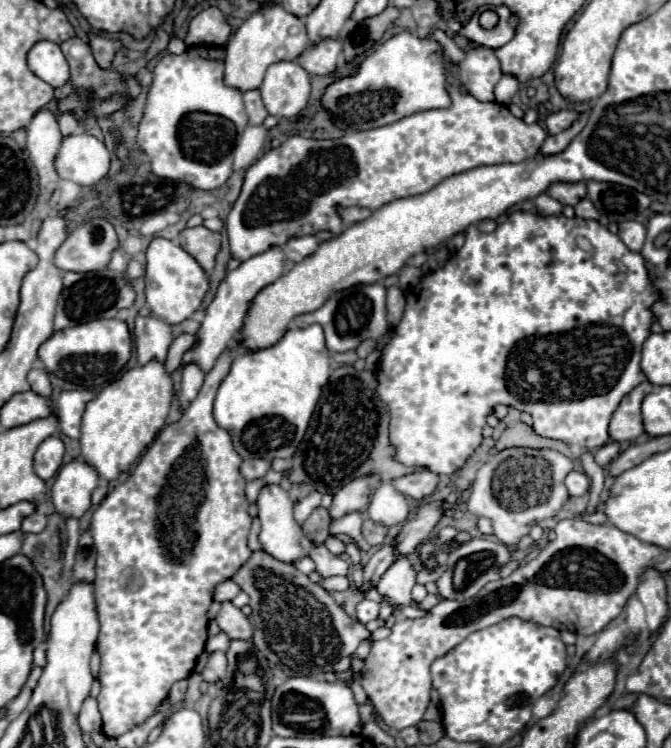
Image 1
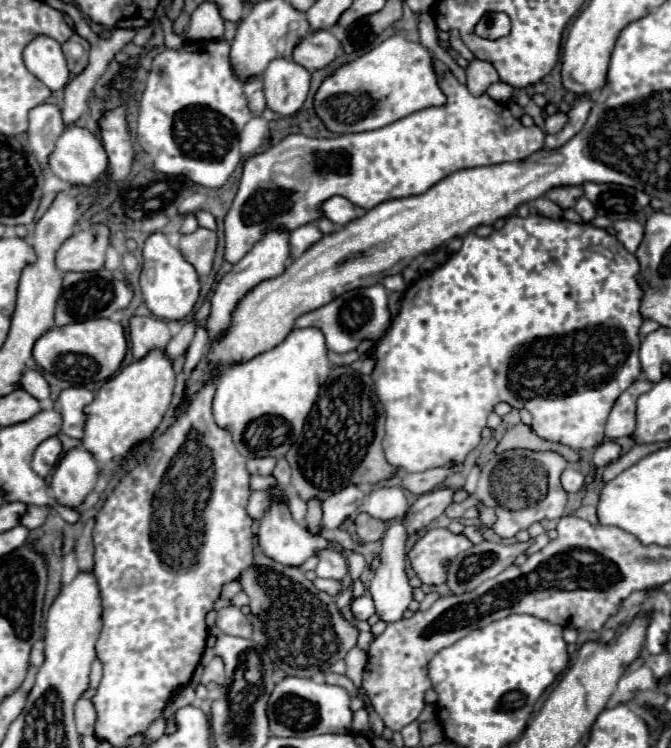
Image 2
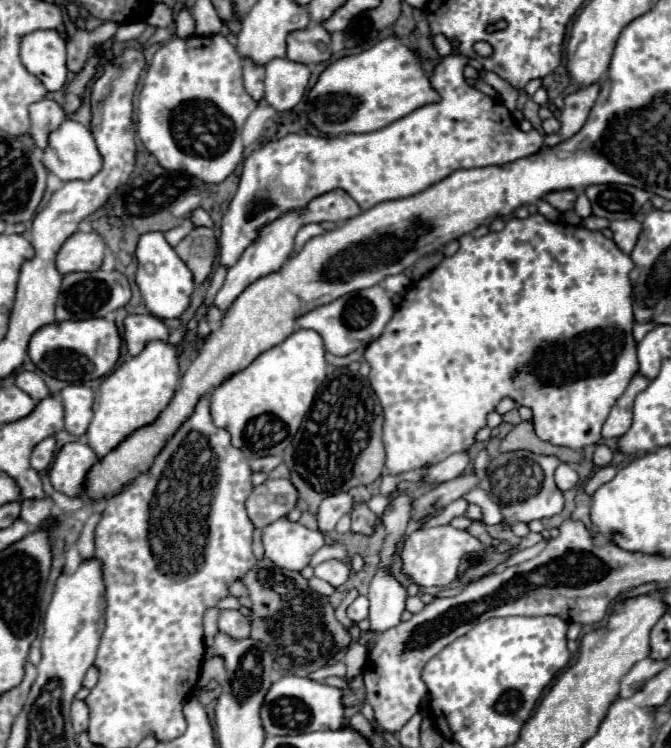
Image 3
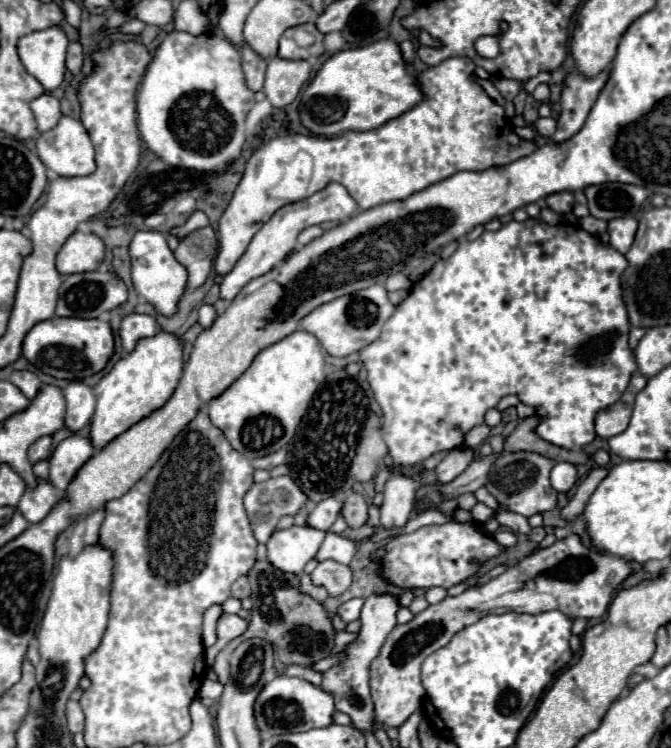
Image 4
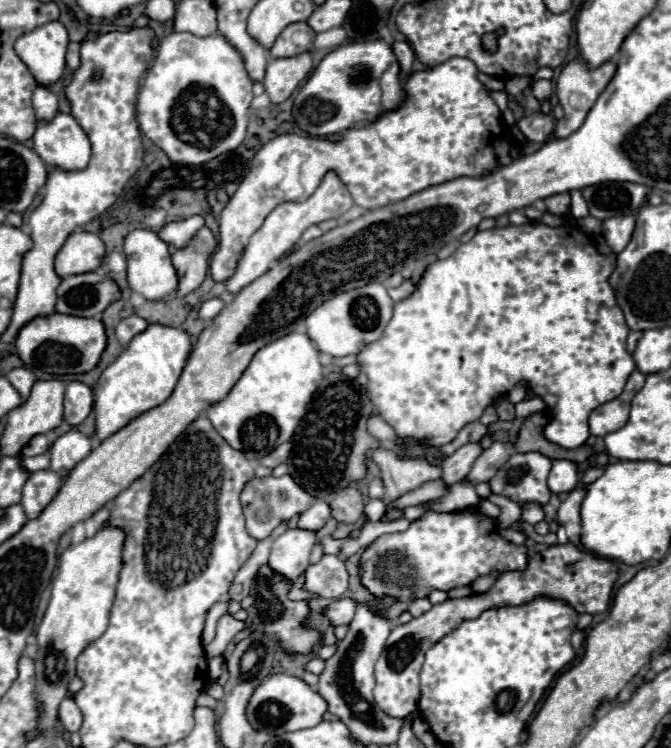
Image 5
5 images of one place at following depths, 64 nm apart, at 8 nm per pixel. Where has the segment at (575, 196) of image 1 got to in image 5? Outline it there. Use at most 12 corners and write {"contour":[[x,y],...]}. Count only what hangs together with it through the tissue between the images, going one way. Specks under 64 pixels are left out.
{"contour":[[570,194],[546,198],[550,214],[564,216],[570,212]]}

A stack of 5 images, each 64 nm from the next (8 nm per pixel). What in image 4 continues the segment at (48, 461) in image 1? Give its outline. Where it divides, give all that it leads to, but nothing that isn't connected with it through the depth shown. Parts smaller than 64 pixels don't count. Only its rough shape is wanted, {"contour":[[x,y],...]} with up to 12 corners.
{"contour":[[40,438],[28,450],[32,464],[52,456],[52,438]]}

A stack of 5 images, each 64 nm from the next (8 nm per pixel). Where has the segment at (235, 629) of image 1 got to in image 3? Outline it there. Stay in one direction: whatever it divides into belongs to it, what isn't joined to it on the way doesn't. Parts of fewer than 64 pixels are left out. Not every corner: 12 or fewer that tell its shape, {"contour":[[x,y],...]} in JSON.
{"contour":[[220,610],[218,630],[248,638],[250,622],[238,610]]}

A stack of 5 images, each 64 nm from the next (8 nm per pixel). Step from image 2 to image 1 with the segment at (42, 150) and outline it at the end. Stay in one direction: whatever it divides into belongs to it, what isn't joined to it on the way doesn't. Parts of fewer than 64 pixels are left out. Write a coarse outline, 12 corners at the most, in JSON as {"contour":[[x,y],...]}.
{"contour":[[38,112],[26,150],[40,176],[38,202],[58,180],[54,160],[62,134],[56,114]]}

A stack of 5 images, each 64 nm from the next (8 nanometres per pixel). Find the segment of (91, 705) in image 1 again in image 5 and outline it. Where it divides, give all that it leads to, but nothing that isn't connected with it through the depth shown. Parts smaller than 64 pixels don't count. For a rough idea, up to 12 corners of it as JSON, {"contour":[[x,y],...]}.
{"contour":[[72,698],[60,704],[60,720],[68,732],[78,732],[82,712]]}

